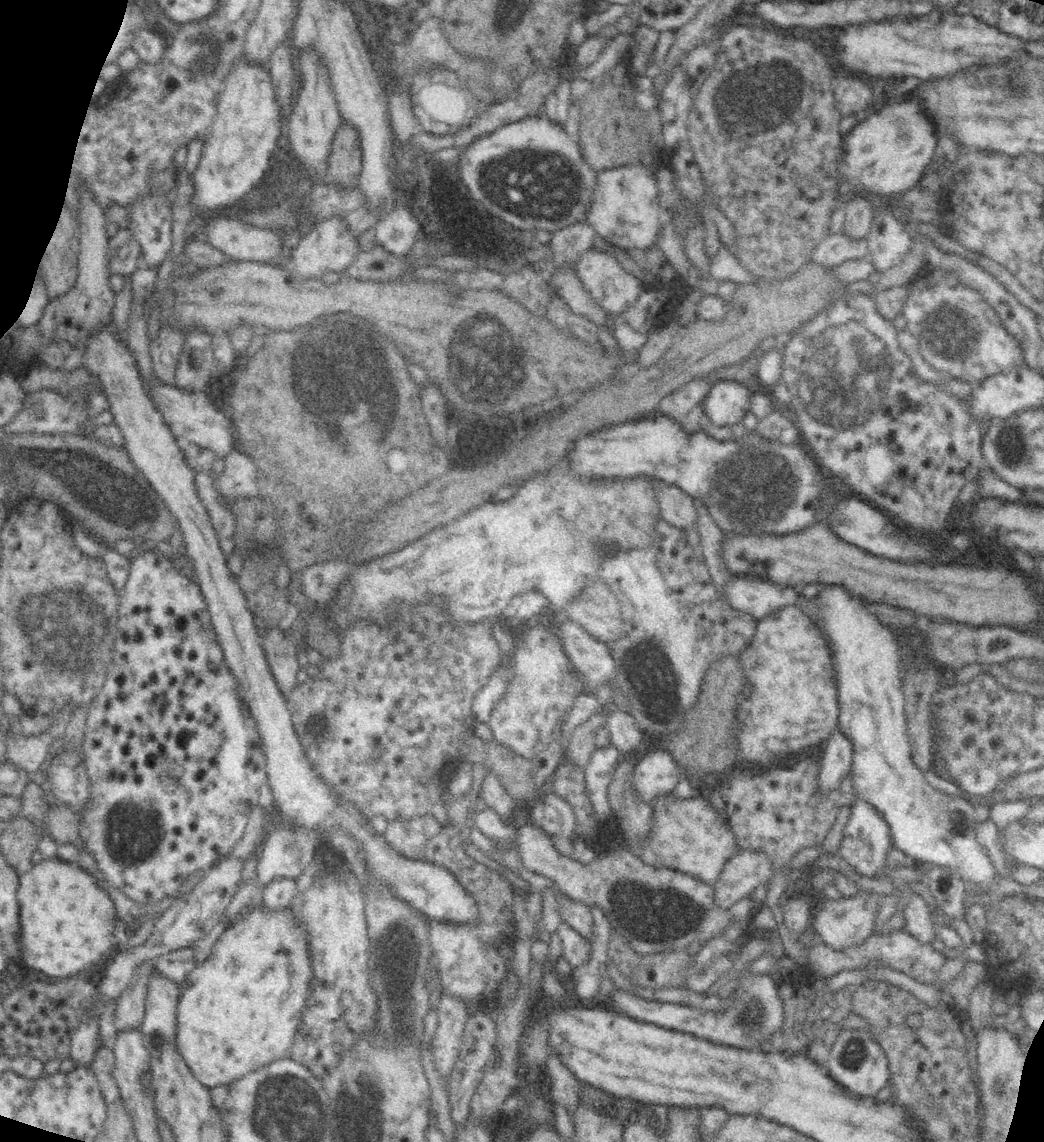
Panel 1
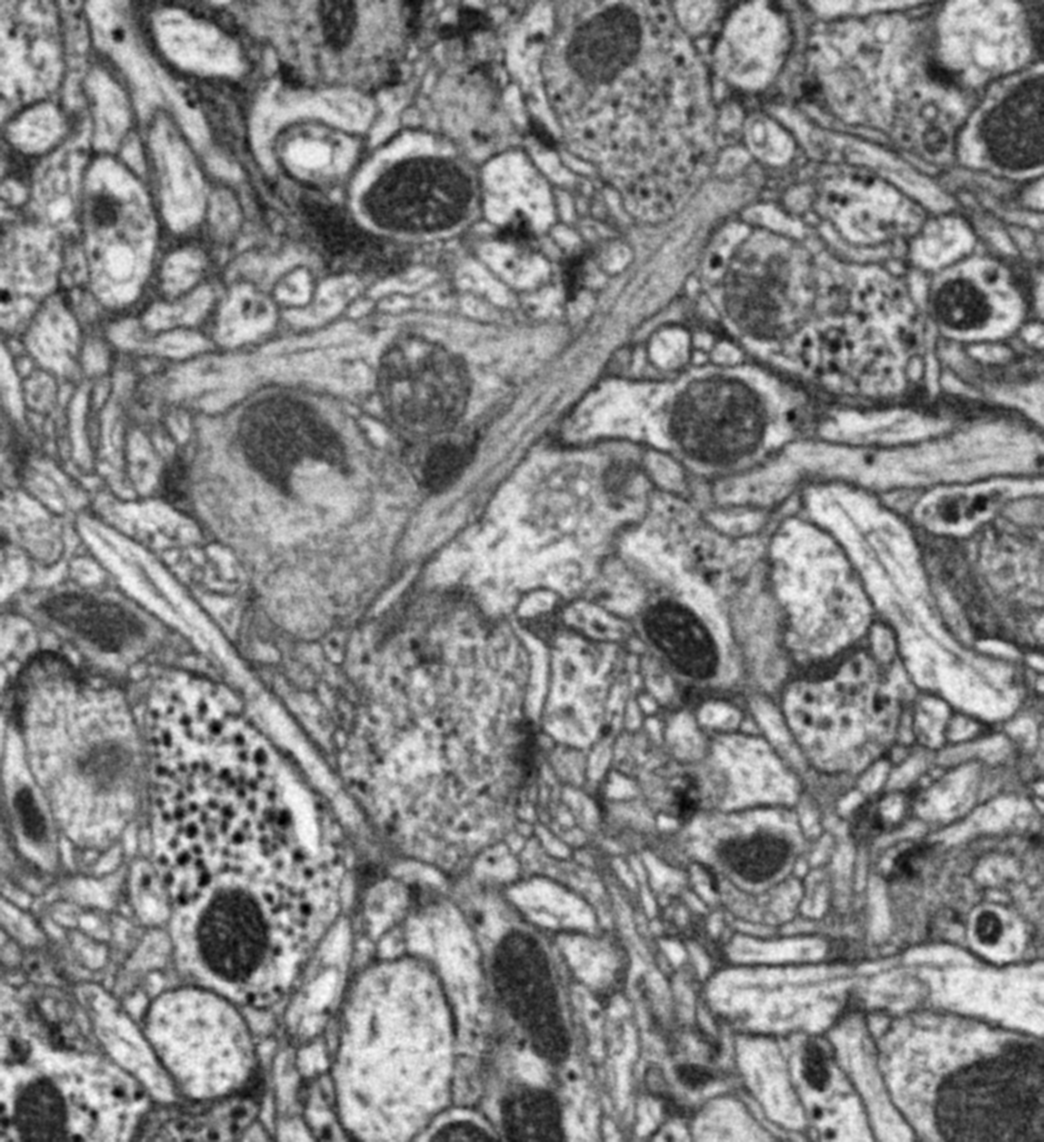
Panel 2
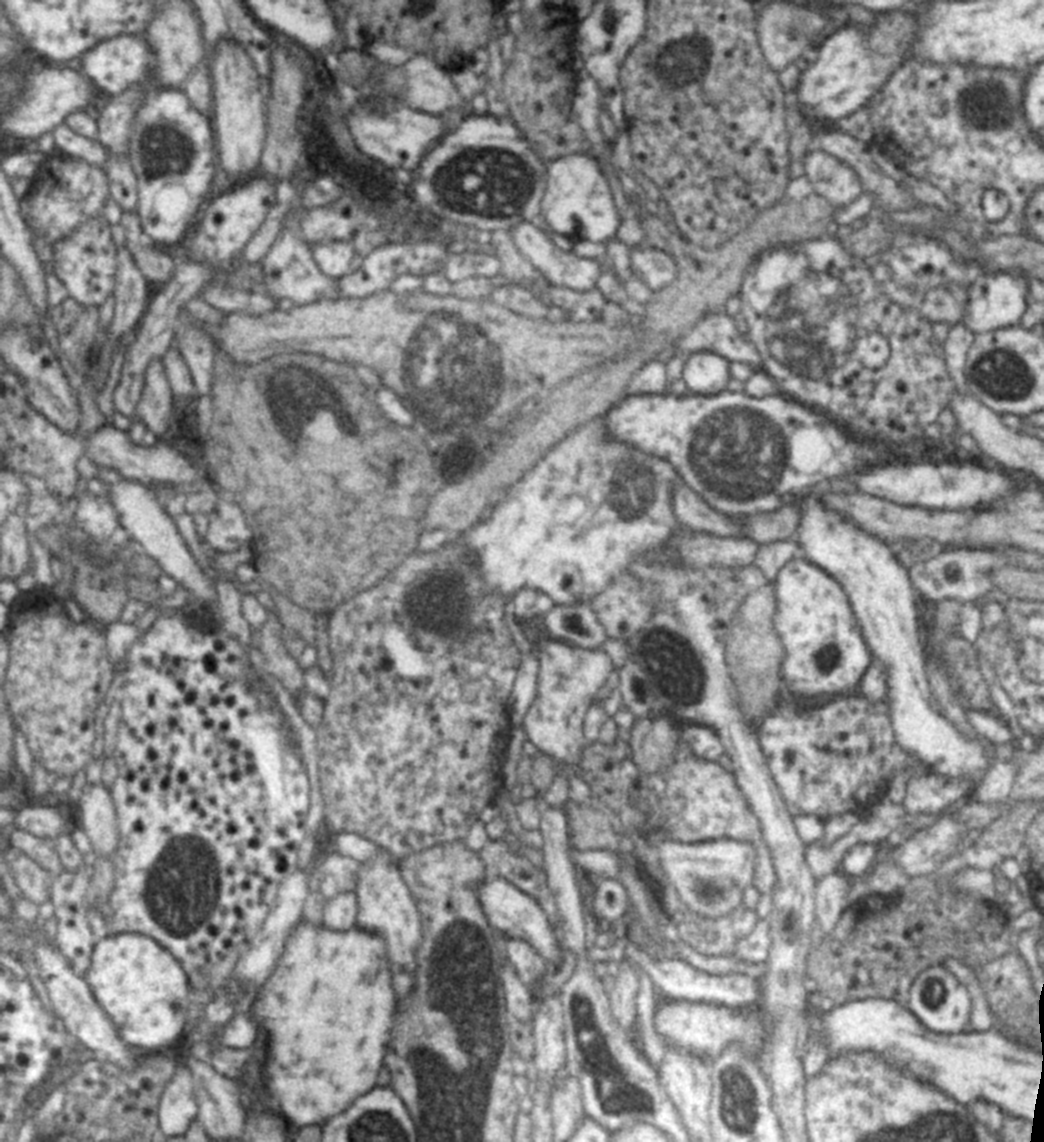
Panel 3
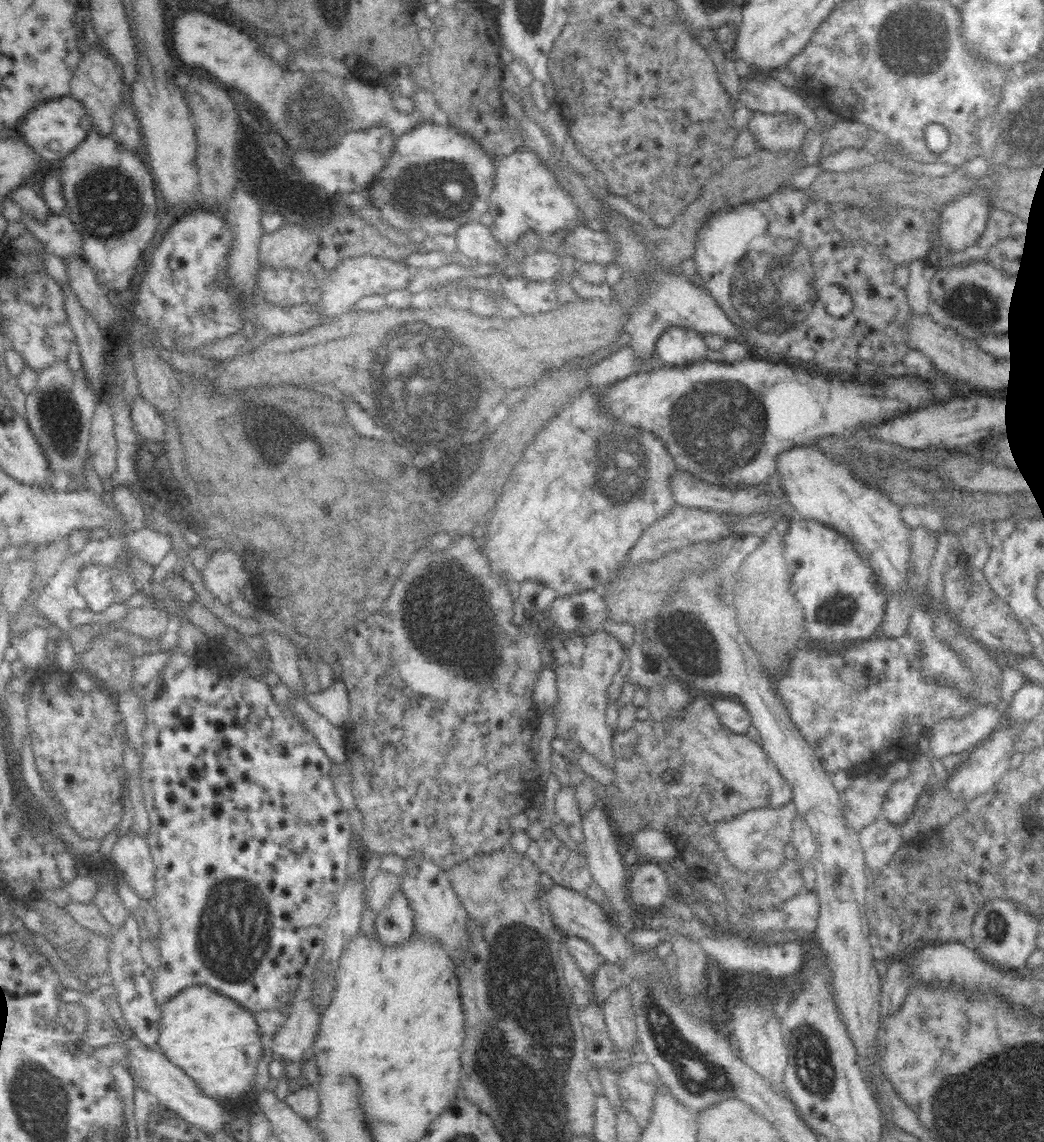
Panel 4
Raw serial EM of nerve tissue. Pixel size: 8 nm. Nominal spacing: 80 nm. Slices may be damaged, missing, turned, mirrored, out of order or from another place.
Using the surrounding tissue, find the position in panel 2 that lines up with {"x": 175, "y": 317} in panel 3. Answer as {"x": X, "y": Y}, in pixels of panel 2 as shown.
{"x": 141, "y": 371}

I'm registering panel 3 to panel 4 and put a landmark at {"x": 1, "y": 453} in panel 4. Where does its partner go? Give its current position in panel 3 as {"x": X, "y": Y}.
{"x": 24, "y": 377}

